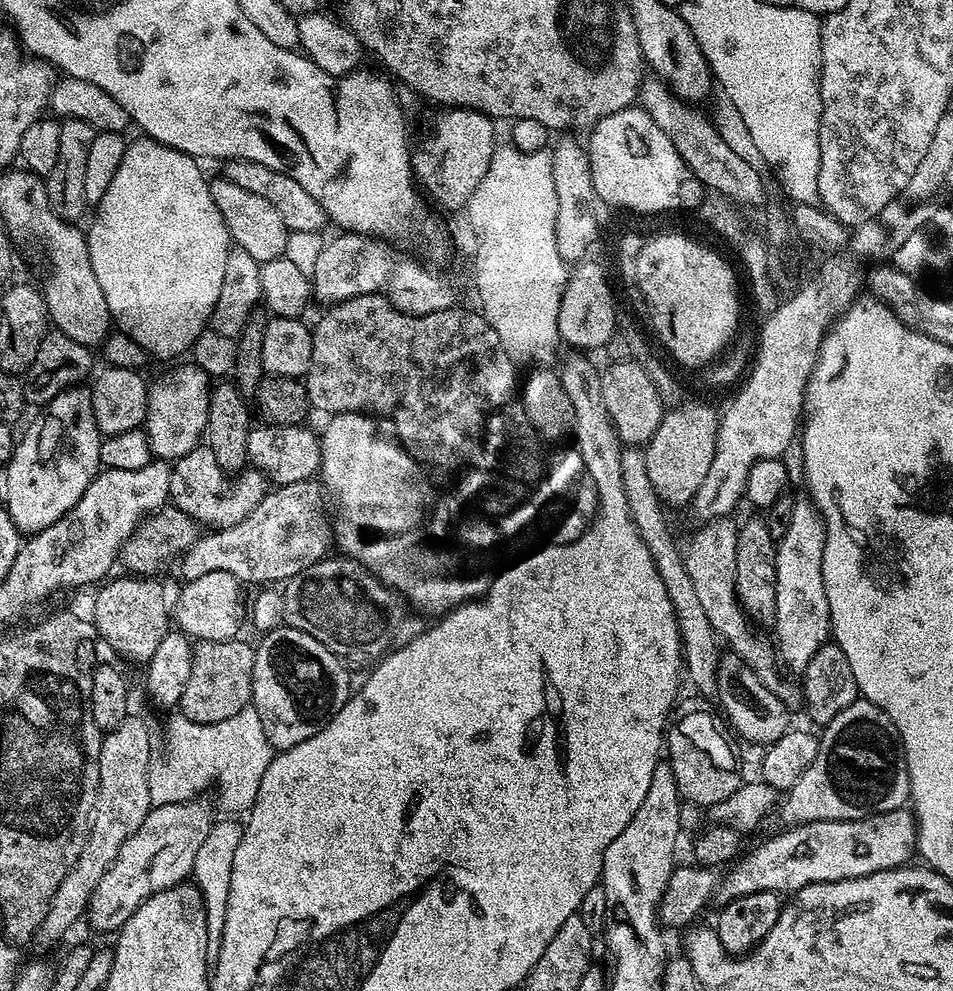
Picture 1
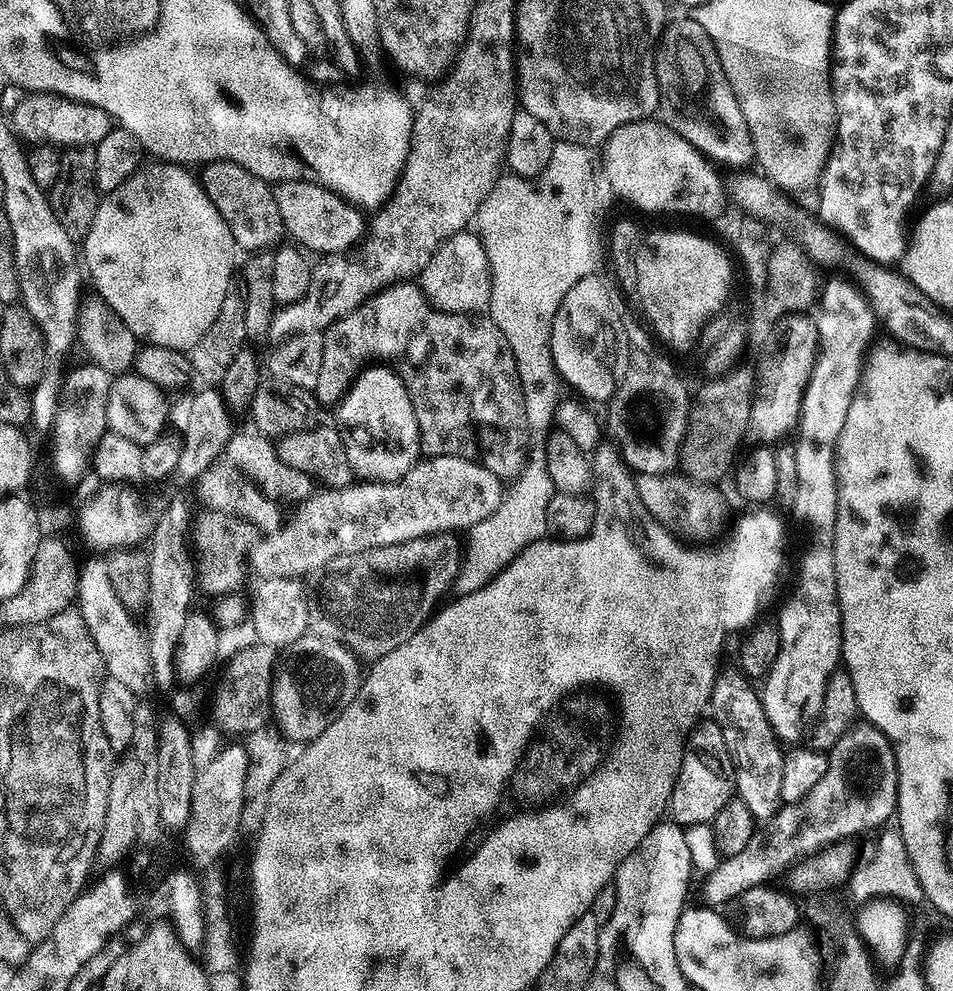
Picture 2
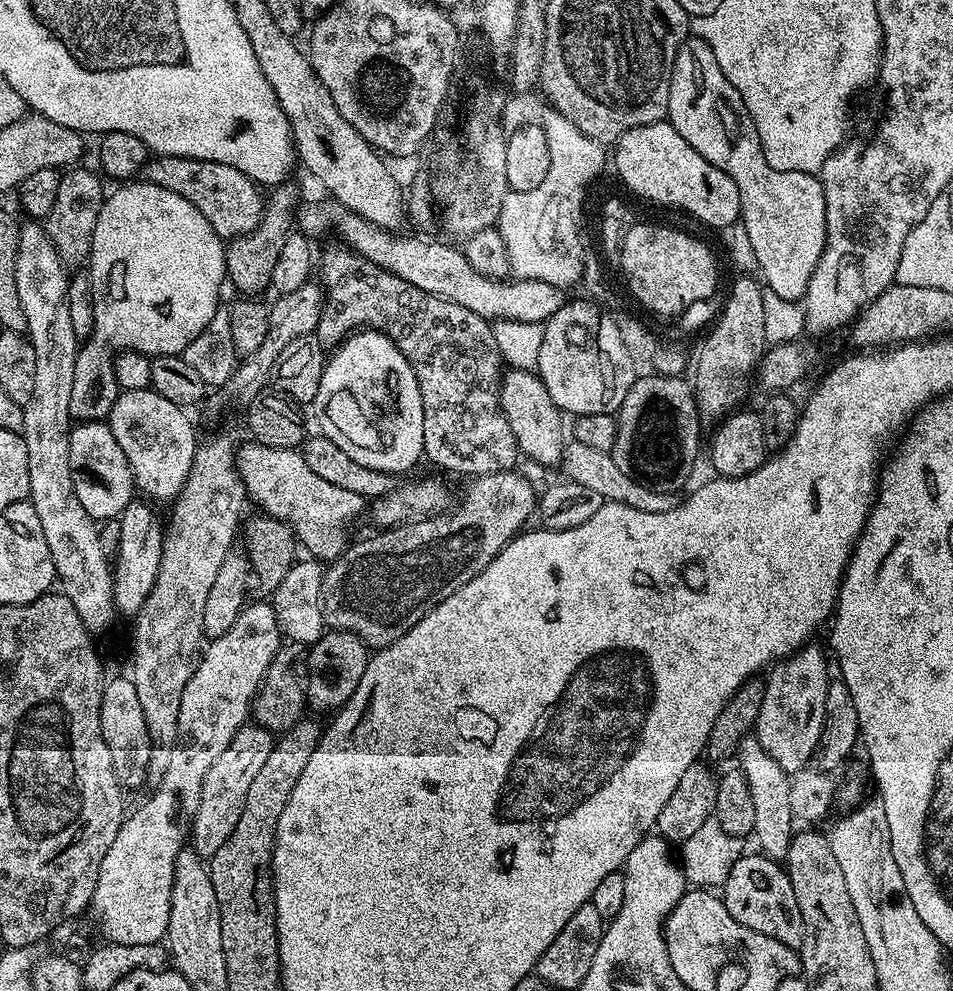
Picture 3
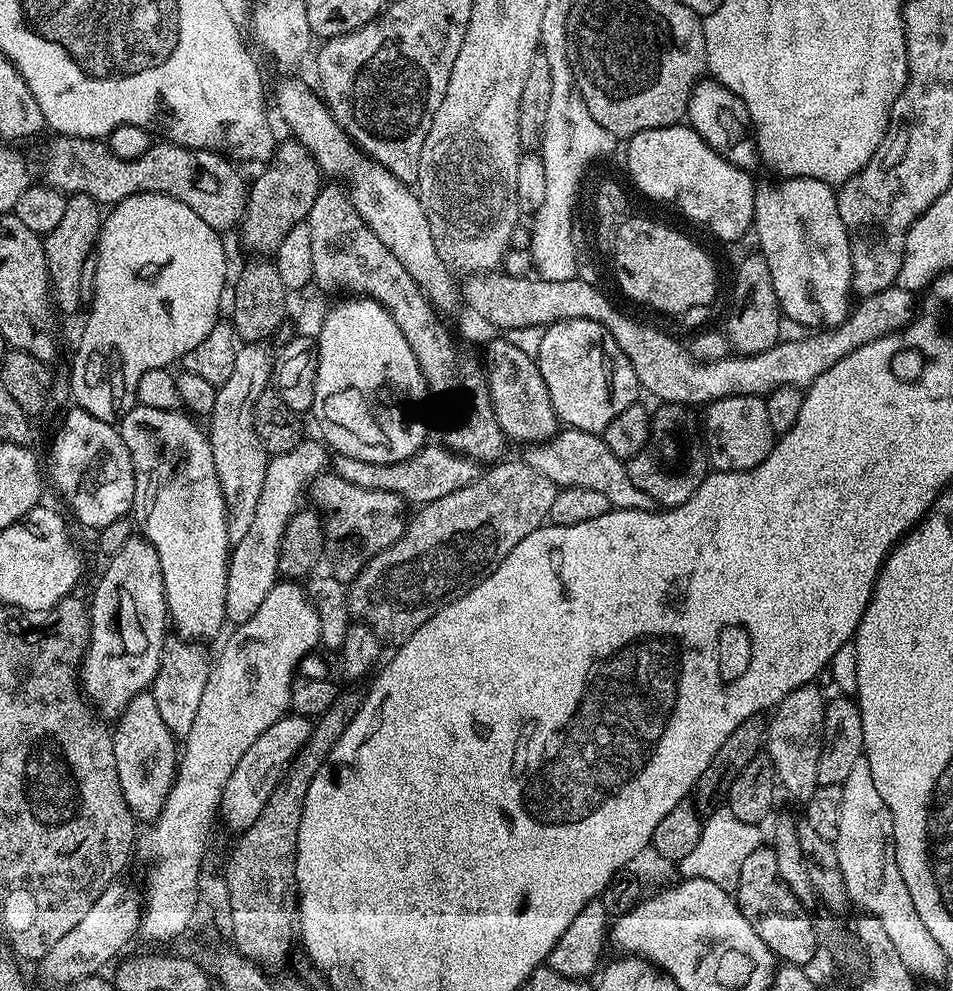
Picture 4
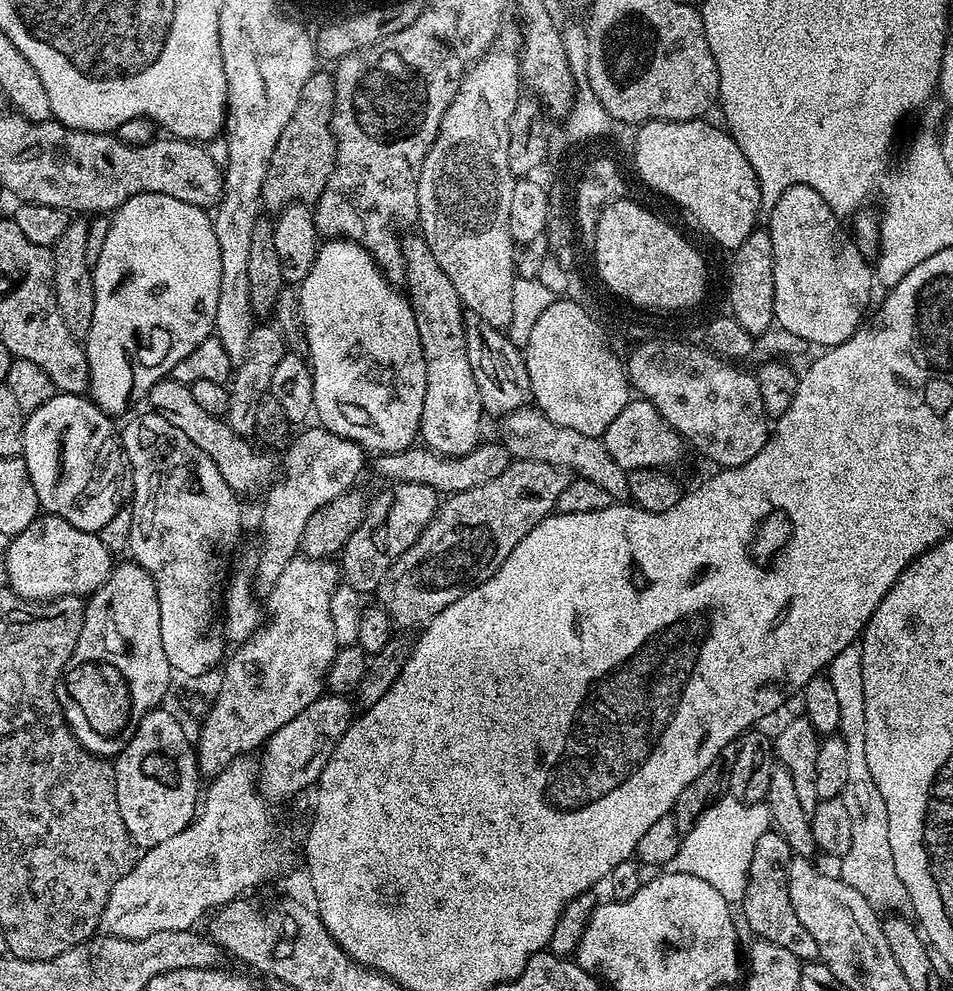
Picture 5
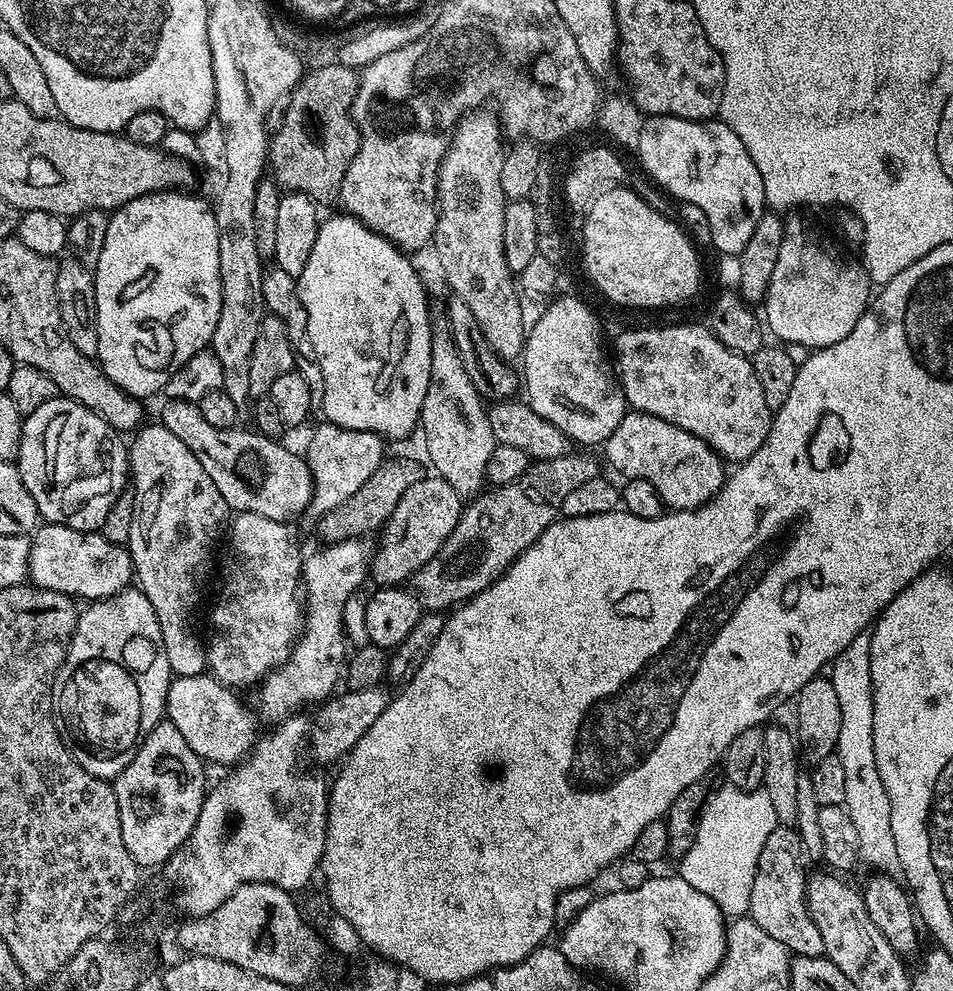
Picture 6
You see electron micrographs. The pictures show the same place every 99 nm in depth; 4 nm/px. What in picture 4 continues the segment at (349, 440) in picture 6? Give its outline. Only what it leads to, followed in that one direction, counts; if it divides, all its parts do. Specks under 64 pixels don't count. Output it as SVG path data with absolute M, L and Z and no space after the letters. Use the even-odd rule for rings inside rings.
M305 438L294 450L281 456L272 456L266 466L266 482L262 482L262 494L250 521L250 530L242 537L242 542L232 544L228 557L228 577L226 578L226 610L228 620L233 625L244 624L266 602L266 594L278 582L278 554L280 539L290 522L290 518L301 507L300 499L304 491L309 491L316 477L329 467L330 452L319 439Z

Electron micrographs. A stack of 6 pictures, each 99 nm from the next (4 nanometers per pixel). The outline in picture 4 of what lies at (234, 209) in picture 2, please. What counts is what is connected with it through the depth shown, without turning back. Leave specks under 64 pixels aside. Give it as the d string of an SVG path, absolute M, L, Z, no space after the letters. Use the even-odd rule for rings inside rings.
M59 134L51 138L40 156L41 177L43 183L65 194L86 194L101 206L114 206L127 196L157 192L190 206L206 226L221 234L227 233L227 228L235 229L244 219L244 207L248 205L246 180L244 184L237 165L221 153L156 142L142 158L127 160L118 158L100 138Z

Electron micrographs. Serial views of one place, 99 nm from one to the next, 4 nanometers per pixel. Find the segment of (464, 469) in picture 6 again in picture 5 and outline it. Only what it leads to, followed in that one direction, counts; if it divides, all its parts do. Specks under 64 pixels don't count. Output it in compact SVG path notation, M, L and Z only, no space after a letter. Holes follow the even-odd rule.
M415 235L403 237L402 251L404 275L406 284L409 284L406 295L416 312L420 341L426 358L426 398L422 402L419 439L439 456L464 456L482 443L480 427L483 426L484 420L486 421L482 398L478 394L478 382L474 382L474 370L470 370L470 358L466 354L466 309L458 298L458 290L454 290L454 282L446 278L446 270L438 266L438 258L434 258L434 254L428 249L428 241L423 235Z

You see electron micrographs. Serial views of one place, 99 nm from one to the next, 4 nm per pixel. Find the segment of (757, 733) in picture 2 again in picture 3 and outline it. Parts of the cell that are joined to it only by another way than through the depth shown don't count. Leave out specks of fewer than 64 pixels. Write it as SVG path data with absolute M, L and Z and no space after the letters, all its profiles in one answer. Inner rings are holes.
M749 734L740 742L738 749L738 757L740 756L739 771L744 773L748 789L750 790L750 798L754 801L754 826L752 832L756 840L760 843L759 851L763 855L768 856L771 860L784 862L787 858L788 847L792 842L794 835L794 817L790 810L790 776L789 773L782 770L782 766L778 766L778 762L774 762L774 758L770 758L770 754L766 754L766 750L762 750L762 746L756 741L755 735Z

